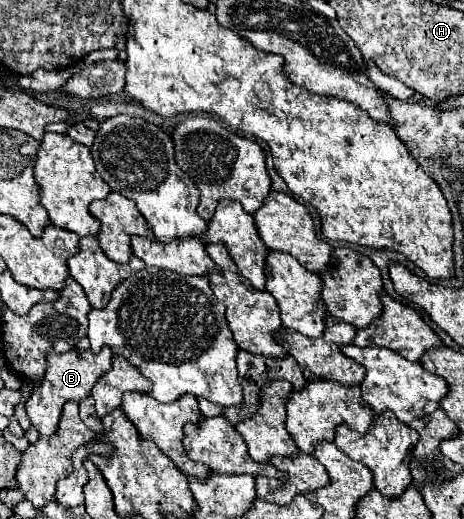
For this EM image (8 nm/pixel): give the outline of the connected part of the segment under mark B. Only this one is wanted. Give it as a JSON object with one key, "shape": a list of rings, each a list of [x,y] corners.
{"shape":[[[72,349],[68,353],[48,357],[48,369],[42,379],[42,387],[38,391],[34,391],[30,401],[26,403],[26,411],[32,421],[32,427],[38,429],[40,437],[54,435],[54,431],[58,429],[58,421],[62,417],[62,405],[66,401],[80,403],[82,399],[86,399],[90,395],[92,387],[96,385],[98,377],[102,377],[102,373],[110,371],[110,365],[112,365],[112,351],[110,349],[102,349],[98,355],[94,355],[90,349],[88,351]]]}

